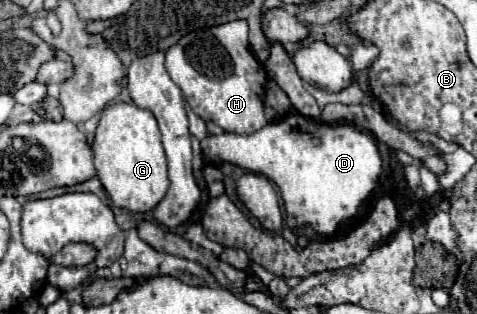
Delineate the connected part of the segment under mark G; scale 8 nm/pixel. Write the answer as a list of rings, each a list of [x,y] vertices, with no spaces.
[[[125,101],[107,105],[101,111],[91,149],[97,177],[109,193],[113,205],[135,213],[147,213],[167,193],[167,161],[161,145],[161,133],[151,111]]]

